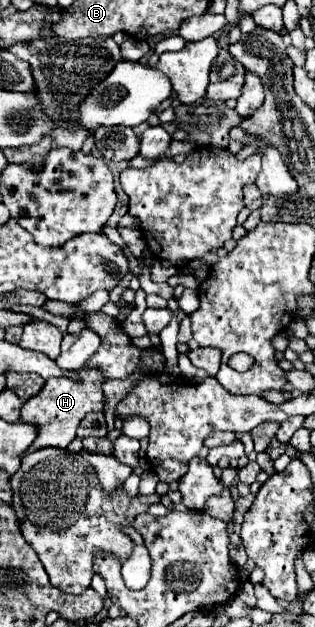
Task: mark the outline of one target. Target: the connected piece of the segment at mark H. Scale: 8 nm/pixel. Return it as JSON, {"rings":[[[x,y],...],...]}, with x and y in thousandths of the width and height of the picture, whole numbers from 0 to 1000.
{"rings":[[[267,584],[241,593],[254,596],[254,606],[229,606],[222,600],[152,603],[140,619],[127,622],[127,628],[114,628],[89,641],[76,641],[70,670],[89,676],[121,676],[121,683],[127,683],[95,718],[127,718],[127,715],[152,715],[152,711],[210,715],[241,699],[241,683],[273,660],[330,657],[330,651],[337,651],[330,625],[324,625],[324,616],[337,609],[330,596],[317,596],[317,590],[279,590],[279,584]]]}

